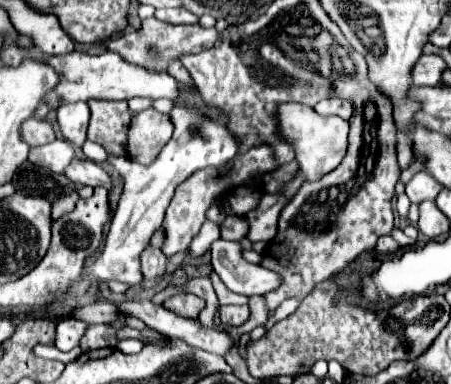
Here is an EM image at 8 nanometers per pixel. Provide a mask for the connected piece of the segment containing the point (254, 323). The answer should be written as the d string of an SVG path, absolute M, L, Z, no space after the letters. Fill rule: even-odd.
M259 297L259 301L251 301L249 305L251 305L251 317L249 317L247 325L243 325L243 333L251 333L255 327L259 327L267 321L267 309L265 309L265 303L261 297Z

